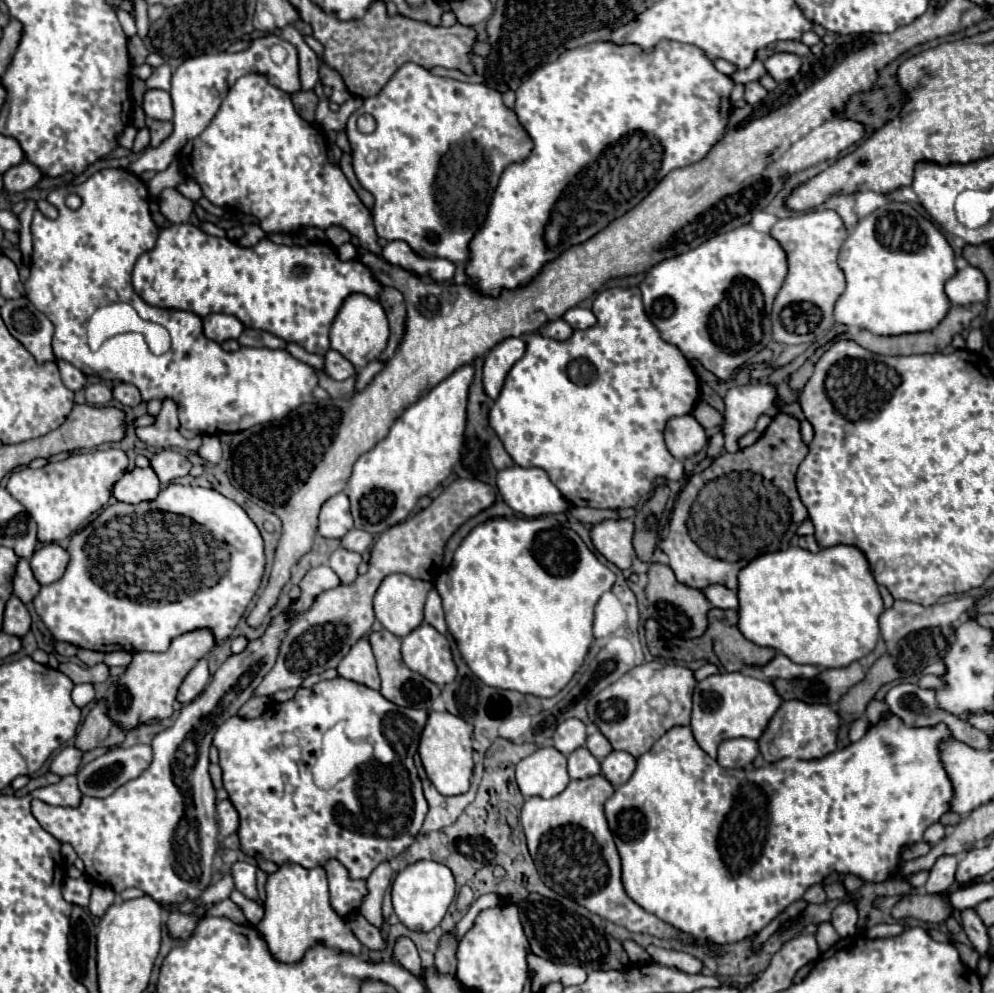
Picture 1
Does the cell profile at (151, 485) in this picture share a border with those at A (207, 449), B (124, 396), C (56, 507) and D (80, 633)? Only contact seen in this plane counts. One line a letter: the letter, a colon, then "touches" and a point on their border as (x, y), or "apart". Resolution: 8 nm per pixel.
A: apart
B: apart
C: touches (117, 481)
D: touches (141, 501)

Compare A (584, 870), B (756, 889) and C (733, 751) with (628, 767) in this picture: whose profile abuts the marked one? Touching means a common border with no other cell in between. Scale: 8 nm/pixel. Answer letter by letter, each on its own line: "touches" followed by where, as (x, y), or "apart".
A: touches (607, 779)
B: touches (629, 777)
C: apart

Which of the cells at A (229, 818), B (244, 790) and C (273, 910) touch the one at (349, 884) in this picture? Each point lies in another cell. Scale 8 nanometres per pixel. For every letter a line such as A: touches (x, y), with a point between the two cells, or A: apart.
A: apart
B: touches (345, 867)
C: touches (329, 895)

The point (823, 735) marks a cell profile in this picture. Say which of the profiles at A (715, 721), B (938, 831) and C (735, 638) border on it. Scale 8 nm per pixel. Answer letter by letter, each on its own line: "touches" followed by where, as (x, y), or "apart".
A: touches (770, 720)
B: apart
C: apart

